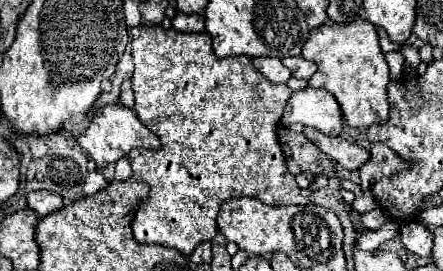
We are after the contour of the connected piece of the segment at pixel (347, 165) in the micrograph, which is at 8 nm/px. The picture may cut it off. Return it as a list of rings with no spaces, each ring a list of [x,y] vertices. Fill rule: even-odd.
[[[304,127],[302,133],[308,141],[318,145],[318,149],[322,153],[326,153],[334,163],[340,163],[348,171],[358,171],[370,159],[368,149],[354,145],[354,143],[348,143],[342,137],[326,137],[320,131],[310,129],[310,127]]]

